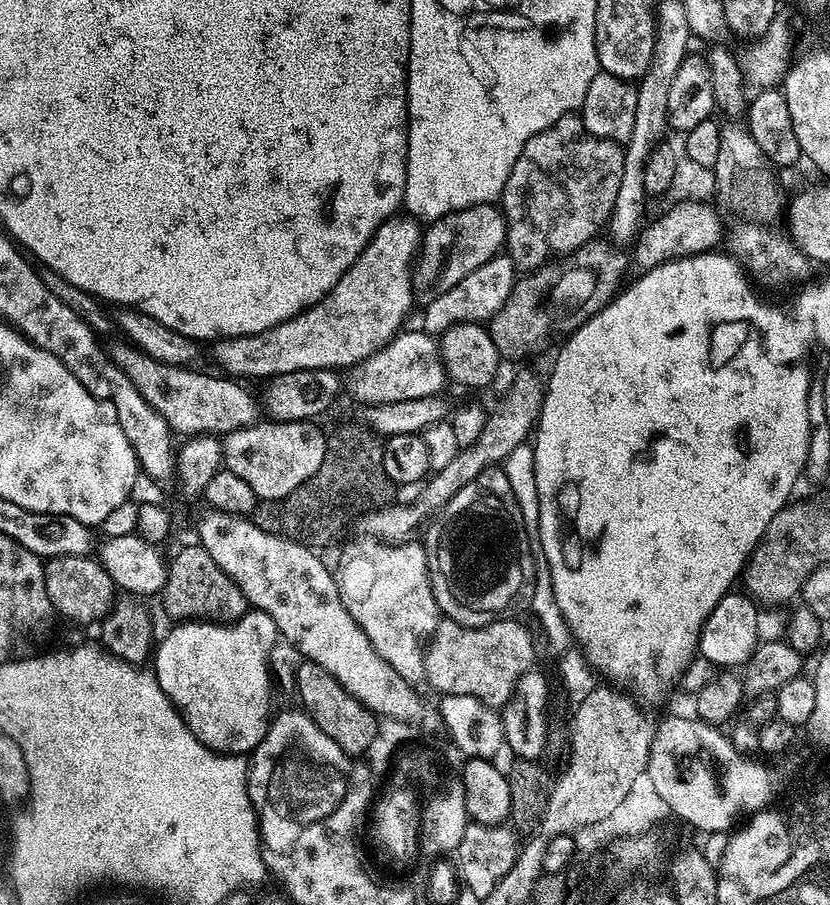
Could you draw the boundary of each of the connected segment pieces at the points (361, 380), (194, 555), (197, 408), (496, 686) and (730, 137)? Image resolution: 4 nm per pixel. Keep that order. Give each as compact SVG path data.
M423 330L401 331L382 350L366 358L351 373L352 392L361 405L405 402L407 399L441 395L450 377L445 371L440 345L435 335Z
M199 542L188 544L168 567L168 578L162 593L164 612L172 622L207 620L209 622L231 622L241 620L250 610L246 594L236 585L234 578L214 562L208 551Z
M123 342L114 350L112 360L134 382L137 390L150 406L164 418L173 433L181 436L219 434L227 435L234 430L248 428L262 418L255 396L242 386L241 381L230 376L214 376L194 368L174 367L152 360L143 351Z
M512 618L495 620L485 628L464 628L453 620L441 619L426 650L426 684L446 696L466 694L494 709L503 709L520 679L533 671L535 664L532 663L536 660L536 644L527 626L508 619Z
M728 118L720 124L720 130L718 160L711 168L716 177L715 199L721 209L729 208L754 223L742 225L733 234L731 255L737 257L757 281L796 285L807 281L813 275L813 261L802 255L781 229L780 233L776 228L763 228L760 225L772 224L786 212L786 196L776 189L777 169L764 157L762 150L758 150L758 142L754 142L747 123Z

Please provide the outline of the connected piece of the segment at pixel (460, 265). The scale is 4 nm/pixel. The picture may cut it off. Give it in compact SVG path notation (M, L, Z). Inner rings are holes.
M495 203L470 206L431 221L423 229L418 265L414 270L414 280L419 291L421 288L427 294L439 294L458 286L466 274L474 274L478 266L497 256L505 247L507 238L507 219Z

